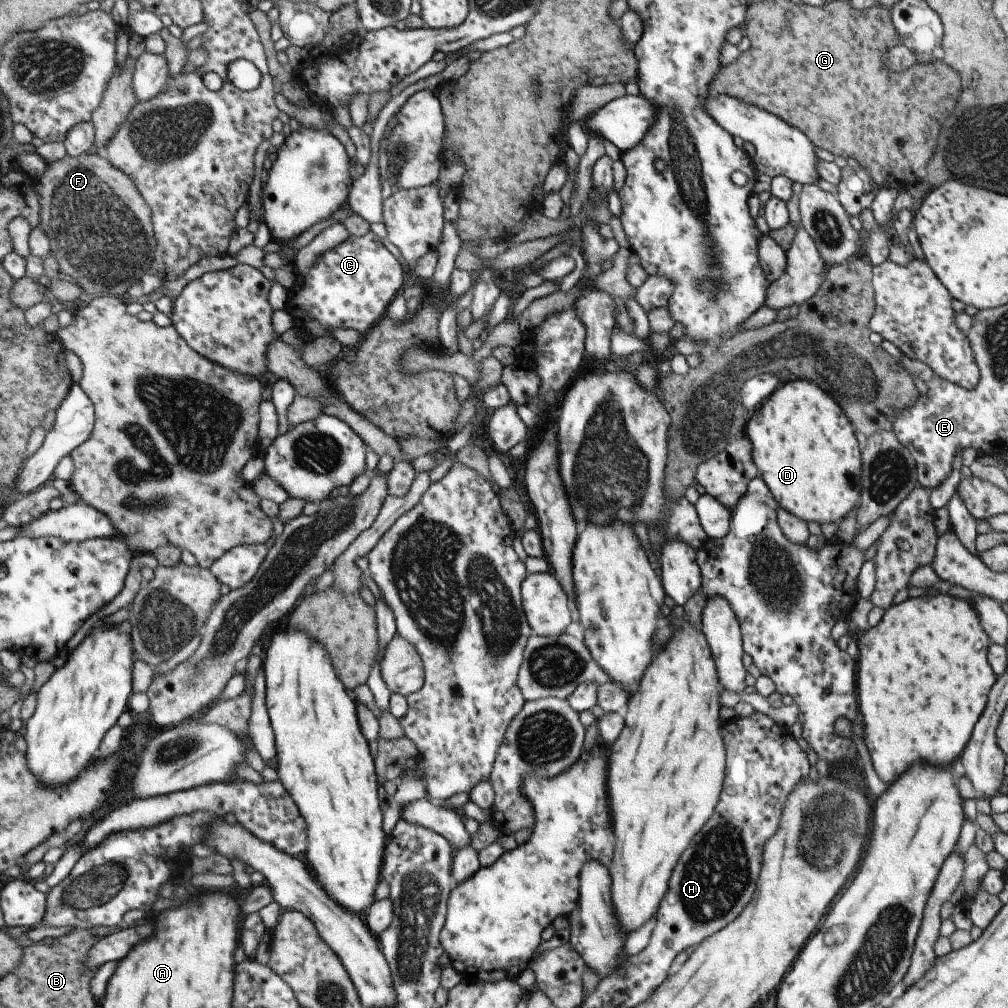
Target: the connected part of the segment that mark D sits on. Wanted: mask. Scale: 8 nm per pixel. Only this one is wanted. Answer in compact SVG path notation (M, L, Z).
M791 378L751 412L744 431L751 444L750 456L758 477L763 480L778 509L795 516L803 523L827 525L841 520L860 501L860 450L852 425L841 408L814 383Z

